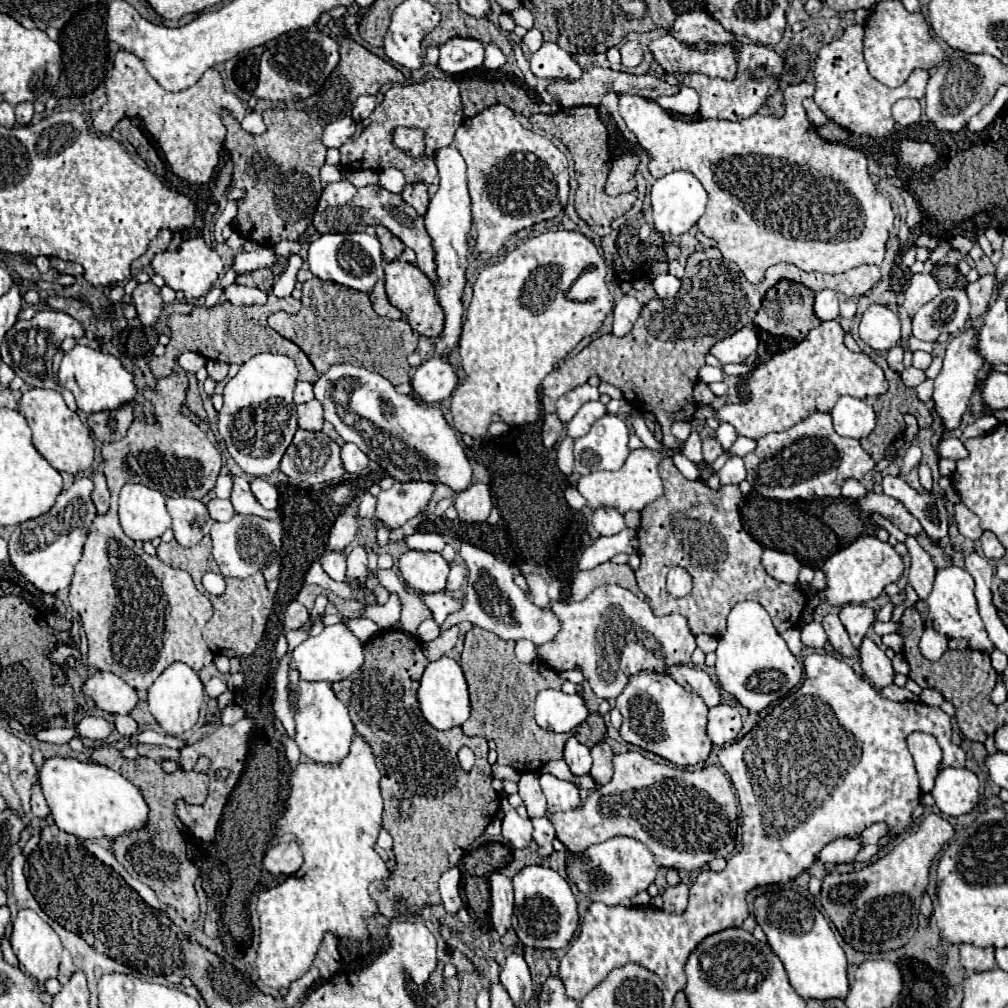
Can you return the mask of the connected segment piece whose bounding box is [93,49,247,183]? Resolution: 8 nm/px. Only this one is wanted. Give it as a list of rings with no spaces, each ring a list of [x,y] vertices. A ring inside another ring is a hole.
[[[117,51],[113,73],[107,81],[107,105],[93,119],[93,127],[109,135],[113,125],[123,117],[141,117],[145,129],[157,139],[169,167],[175,175],[189,183],[207,183],[219,163],[219,151],[225,141],[225,125],[221,121],[221,111],[229,111],[237,121],[247,115],[245,105],[223,89],[223,81],[217,69],[207,69],[205,75],[189,89],[179,93],[169,93],[143,69],[143,61],[127,51]]]

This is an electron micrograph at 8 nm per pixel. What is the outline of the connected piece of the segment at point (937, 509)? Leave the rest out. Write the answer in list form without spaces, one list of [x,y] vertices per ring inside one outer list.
[[[891,475],[883,477],[881,487],[883,493],[899,499],[907,507],[907,511],[915,519],[919,519],[925,533],[935,543],[939,543],[947,535],[947,509],[945,509],[947,501],[941,495],[917,493],[901,477],[891,477]]]

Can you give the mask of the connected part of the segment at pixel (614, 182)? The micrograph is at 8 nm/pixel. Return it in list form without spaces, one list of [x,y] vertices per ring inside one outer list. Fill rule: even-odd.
[[[627,153],[613,161],[609,179],[607,179],[607,193],[619,195],[635,189],[635,169],[639,165],[639,155]]]

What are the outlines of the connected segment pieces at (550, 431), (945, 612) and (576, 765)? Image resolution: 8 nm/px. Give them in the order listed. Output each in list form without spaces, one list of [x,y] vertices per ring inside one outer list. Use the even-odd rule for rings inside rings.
[[[555,413],[545,415],[545,423],[543,423],[543,445],[547,449],[551,449],[557,443],[557,439],[561,437],[561,431],[563,431],[563,423],[559,421],[559,417]]]
[[[945,567],[941,571],[937,571],[935,583],[933,583],[933,591],[929,593],[929,597],[925,599],[929,613],[933,617],[933,629],[945,637],[967,639],[969,648],[975,651],[987,651],[991,653],[995,647],[988,637],[983,621],[977,613],[977,605],[975,605],[975,595],[973,595],[975,583],[973,577],[961,569],[961,567]]]
[[[571,735],[565,743],[565,761],[575,775],[587,775],[591,769],[589,747],[581,745],[575,735]]]

